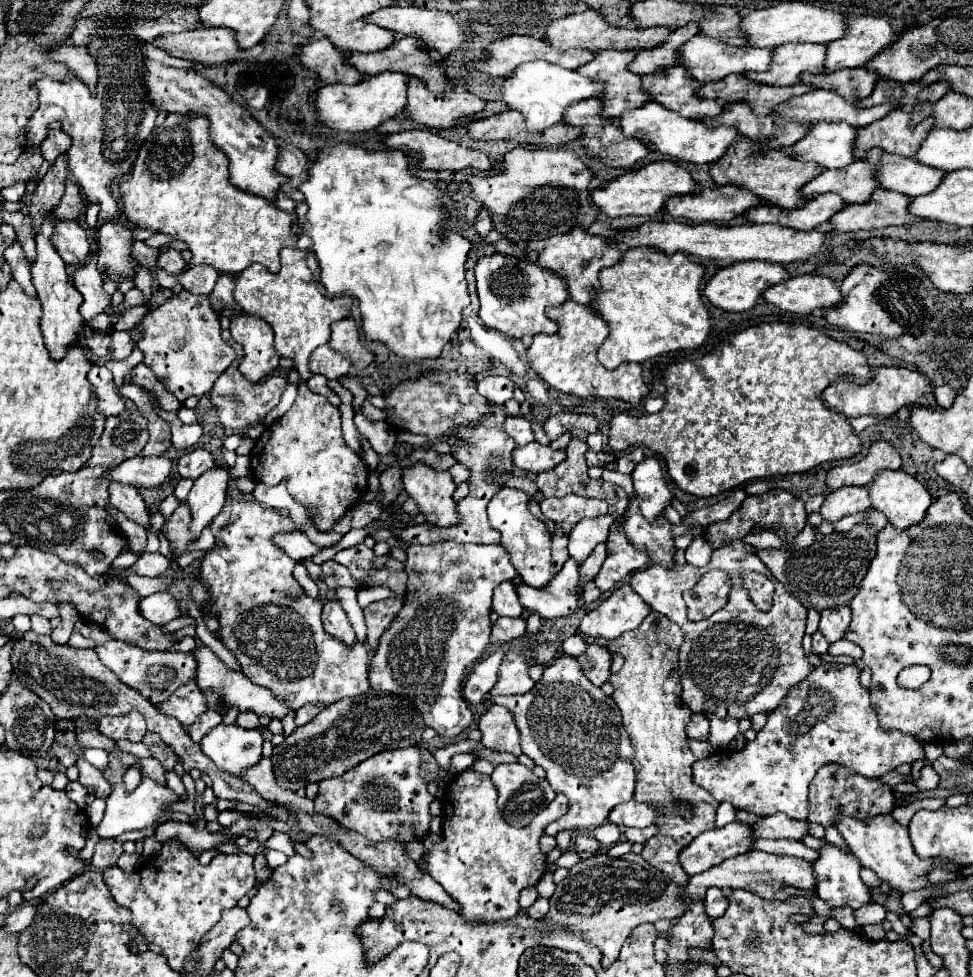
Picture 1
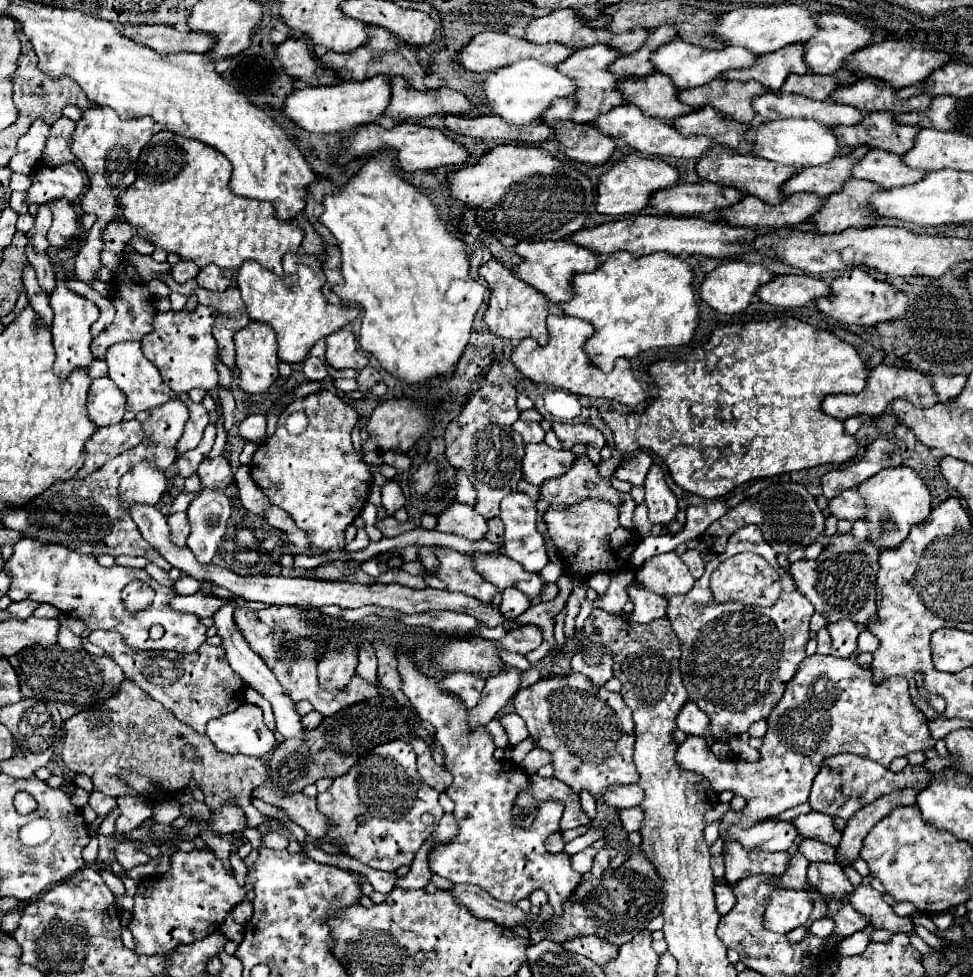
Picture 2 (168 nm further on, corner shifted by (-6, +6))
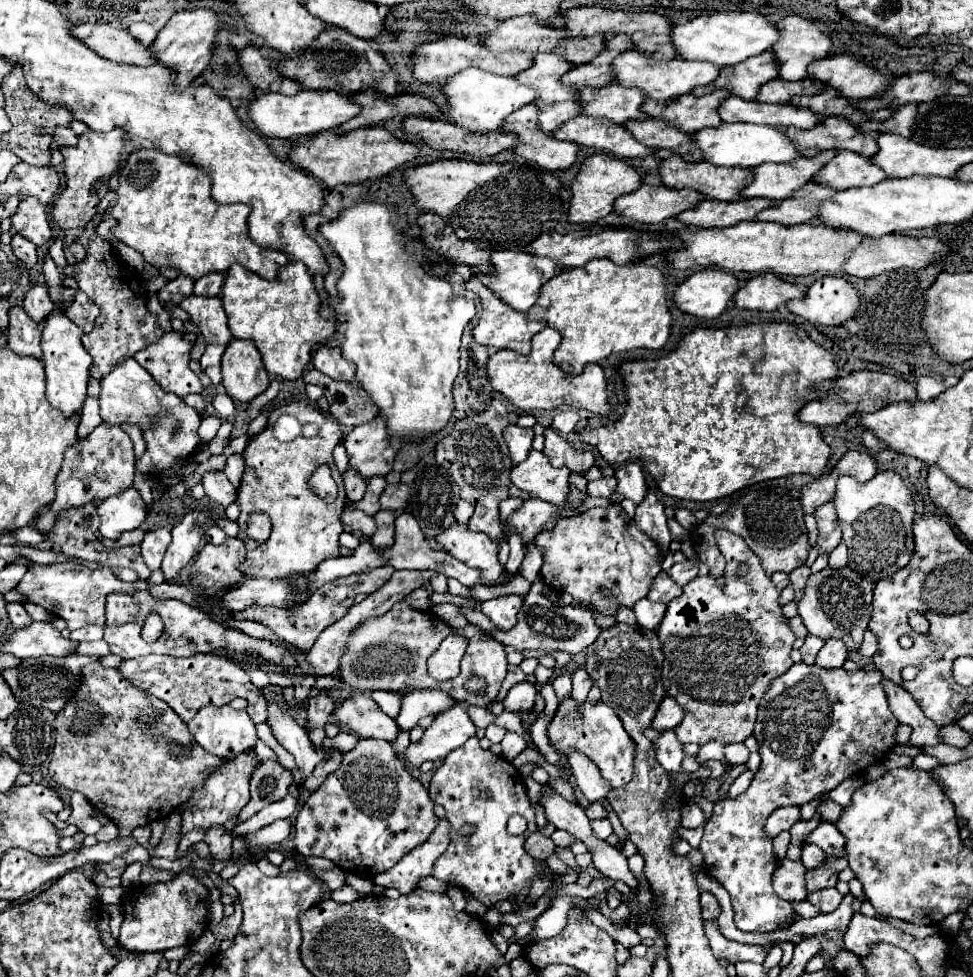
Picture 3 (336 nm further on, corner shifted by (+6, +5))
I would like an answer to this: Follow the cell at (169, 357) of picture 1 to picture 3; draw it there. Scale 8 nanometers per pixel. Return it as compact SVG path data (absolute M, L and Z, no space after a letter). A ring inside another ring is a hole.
M167 331L155 343L151 343L145 349L137 351L135 353L135 361L139 365L143 365L153 375L153 379L159 383L159 387L163 391L169 391L169 393L175 393L179 397L185 397L189 393L201 393L203 391L199 375L189 367L191 349L193 349L193 341L185 339L185 333Z

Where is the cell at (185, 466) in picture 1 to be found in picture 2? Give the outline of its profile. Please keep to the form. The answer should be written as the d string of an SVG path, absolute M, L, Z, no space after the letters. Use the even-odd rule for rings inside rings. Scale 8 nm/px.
M217 456L217 458L205 458L201 464L199 464L199 470L197 470L201 482L205 488L219 488L219 490L225 490L229 484L233 484L233 472L231 472L231 466L229 462L223 458L223 456Z

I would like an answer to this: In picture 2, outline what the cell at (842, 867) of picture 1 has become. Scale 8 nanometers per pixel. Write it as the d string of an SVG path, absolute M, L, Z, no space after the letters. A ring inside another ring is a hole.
M857 886L855 892L849 896L849 902L853 904L853 908L857 912L863 912L863 916L867 916L867 920L871 920L869 926L873 926L873 928L881 928L891 934L903 932L907 936L911 936L915 932L911 918L899 918L891 910L891 906L883 902L881 894L877 890L873 890L871 886Z

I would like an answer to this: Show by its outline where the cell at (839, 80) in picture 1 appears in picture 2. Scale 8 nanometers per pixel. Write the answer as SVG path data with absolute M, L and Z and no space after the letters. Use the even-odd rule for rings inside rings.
M839 70L833 76L821 76L821 74L803 74L803 76L799 76L799 74L791 74L785 80L781 92L803 94L803 96L807 96L811 100L827 100L829 94L835 88L839 88L843 84L851 84L855 80L857 80L857 76L847 72L847 70Z

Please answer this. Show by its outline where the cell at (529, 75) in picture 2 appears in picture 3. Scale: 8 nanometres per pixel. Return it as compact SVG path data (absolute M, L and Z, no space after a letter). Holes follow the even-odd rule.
M465 69L461 73L457 73L455 77L447 79L445 85L441 87L441 91L445 93L447 101L449 101L449 115L453 119L453 123L463 125L471 131L479 131L479 133L487 133L487 131L497 131L503 127L505 119L521 109L523 105L529 105L537 99L537 91L531 85L523 85L517 81L517 77L513 75L497 75L497 73L489 73L483 69Z

